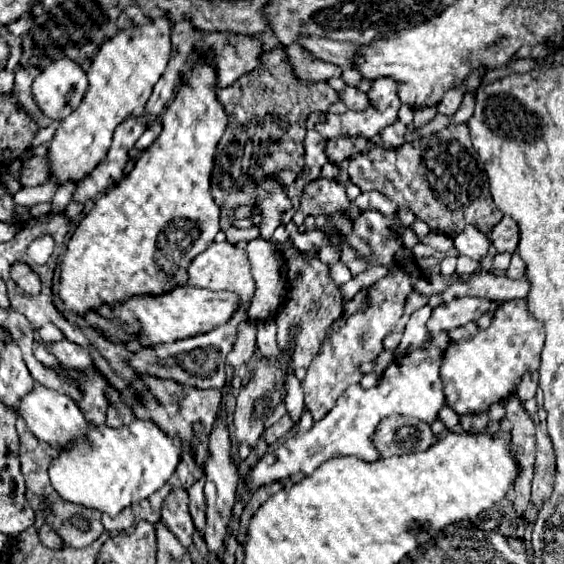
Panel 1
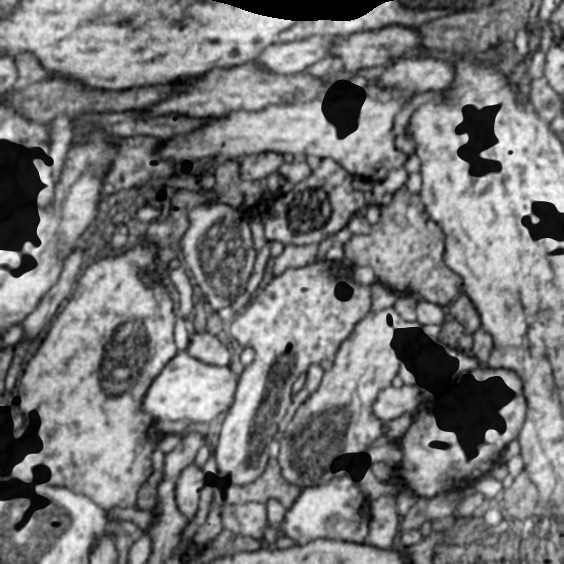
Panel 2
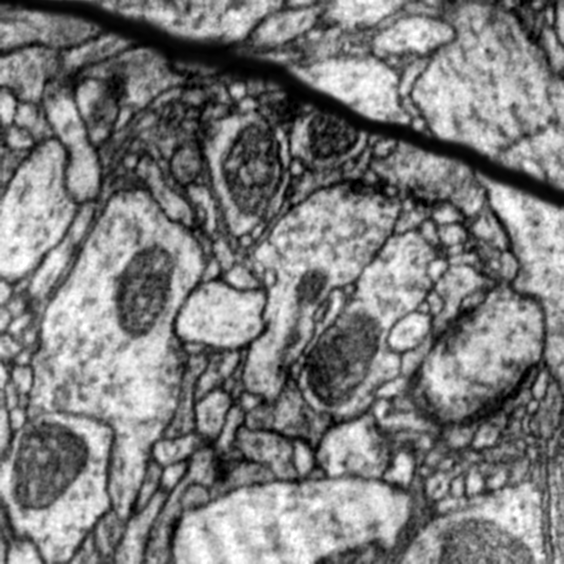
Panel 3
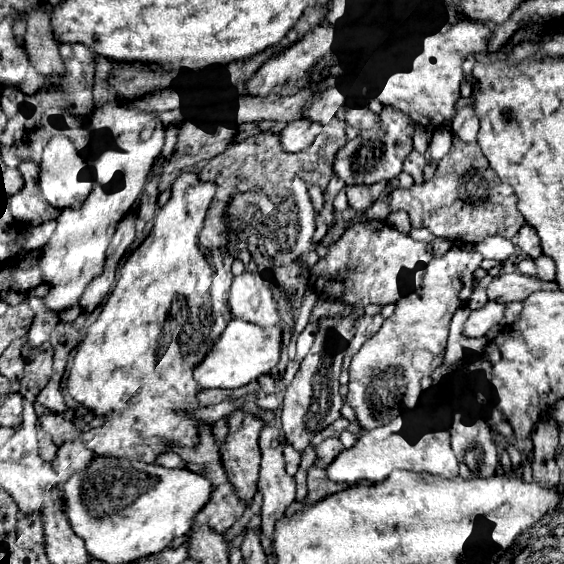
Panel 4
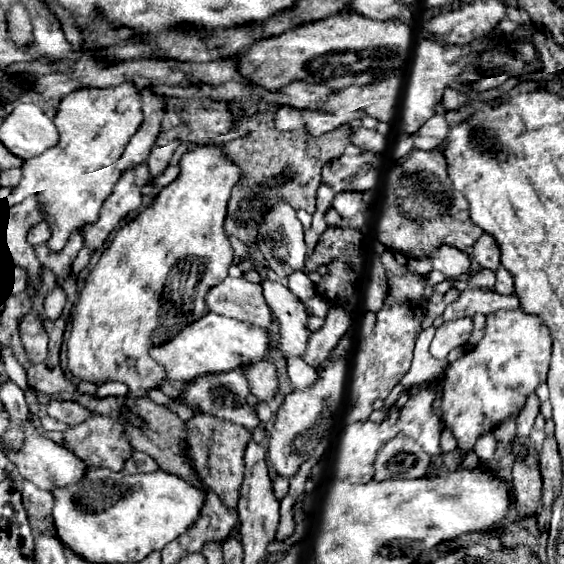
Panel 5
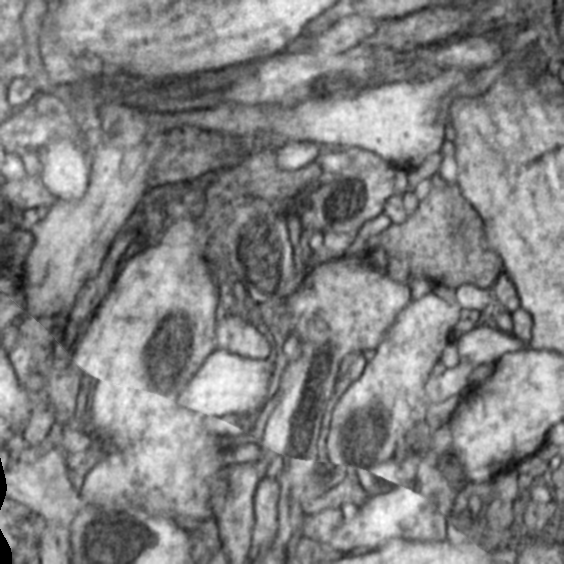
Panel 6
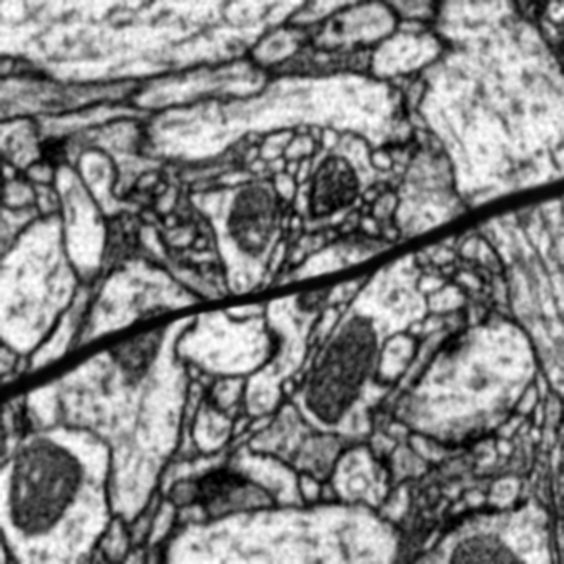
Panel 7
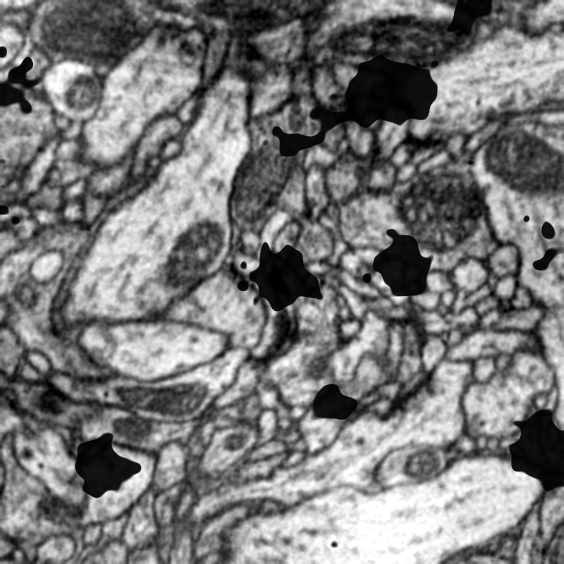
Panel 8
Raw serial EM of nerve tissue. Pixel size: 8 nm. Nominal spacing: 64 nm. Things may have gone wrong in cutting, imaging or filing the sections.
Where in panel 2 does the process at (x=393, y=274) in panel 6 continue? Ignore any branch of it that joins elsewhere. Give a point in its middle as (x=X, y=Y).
(x=364, y=276)

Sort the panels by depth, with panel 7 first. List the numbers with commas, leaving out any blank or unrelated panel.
7, 3, 2, 6, 4, 5, 1, 8

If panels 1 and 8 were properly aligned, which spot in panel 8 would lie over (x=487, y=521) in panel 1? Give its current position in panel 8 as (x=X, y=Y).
(x=496, y=541)

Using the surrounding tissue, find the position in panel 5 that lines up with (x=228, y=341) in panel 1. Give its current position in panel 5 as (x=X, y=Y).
(x=251, y=377)

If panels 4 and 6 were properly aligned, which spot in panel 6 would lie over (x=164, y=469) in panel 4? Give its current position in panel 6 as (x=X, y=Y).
(x=161, y=526)

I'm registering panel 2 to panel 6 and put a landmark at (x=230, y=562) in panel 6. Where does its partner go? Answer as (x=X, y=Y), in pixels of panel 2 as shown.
(x=151, y=550)

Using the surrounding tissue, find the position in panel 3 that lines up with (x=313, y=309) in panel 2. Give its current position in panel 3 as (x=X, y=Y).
(x=336, y=234)

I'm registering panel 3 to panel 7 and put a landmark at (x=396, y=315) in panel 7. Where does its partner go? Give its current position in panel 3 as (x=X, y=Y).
(x=402, y=298)

